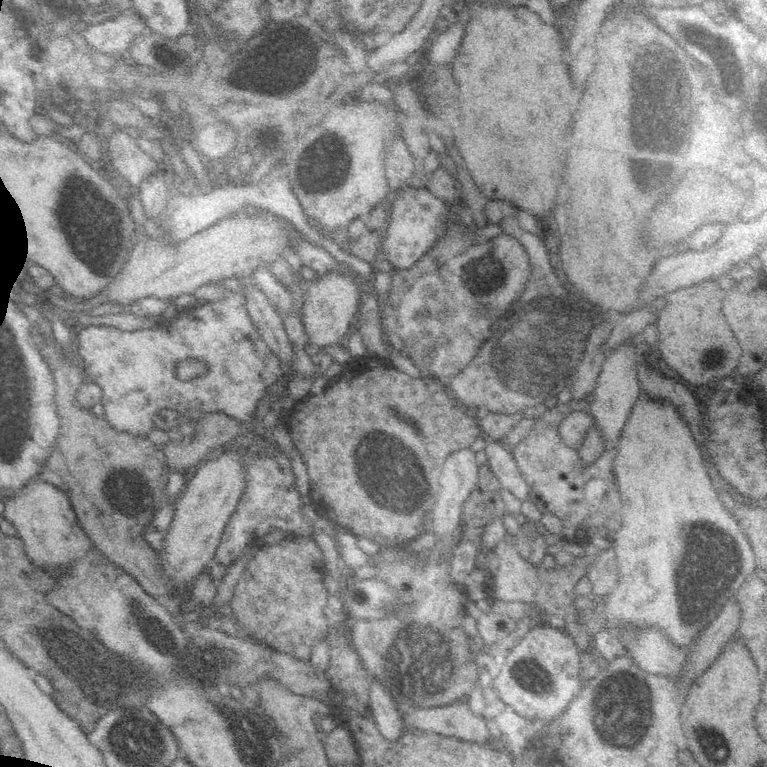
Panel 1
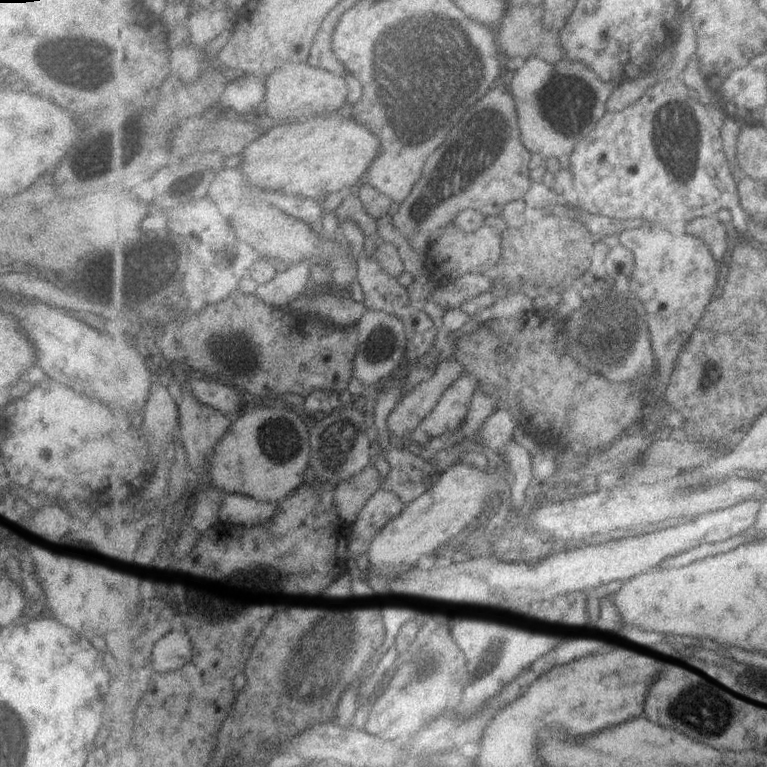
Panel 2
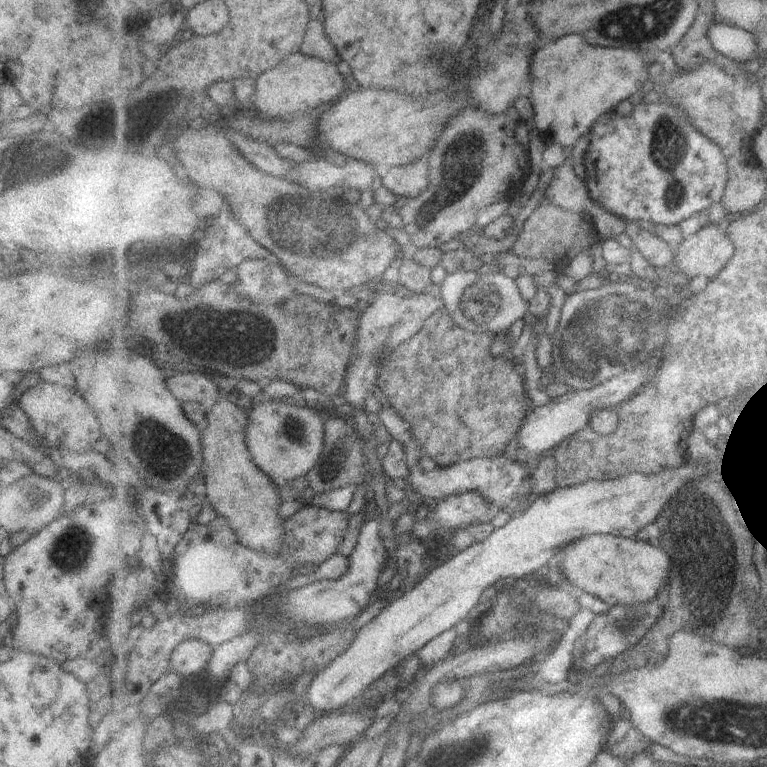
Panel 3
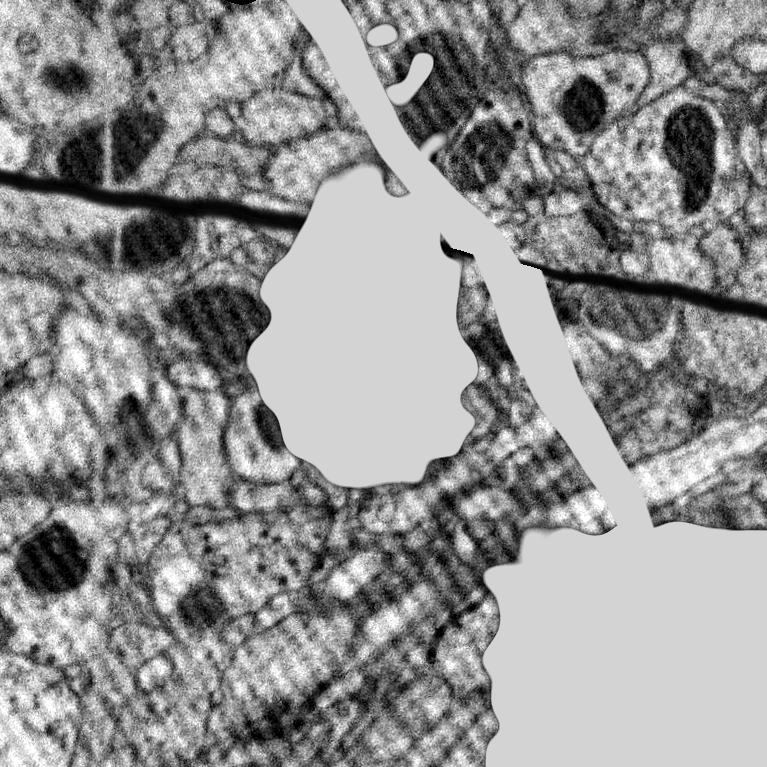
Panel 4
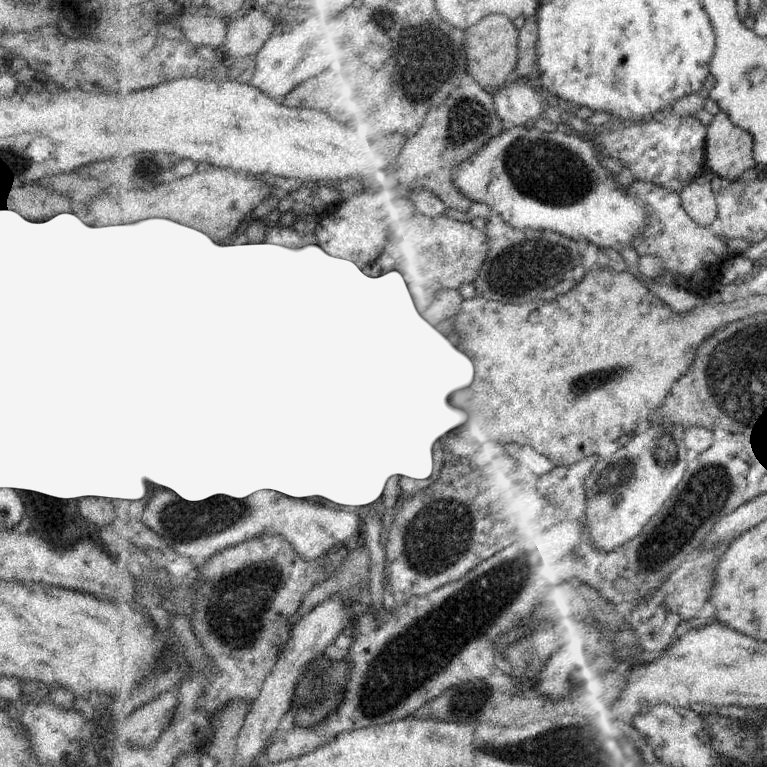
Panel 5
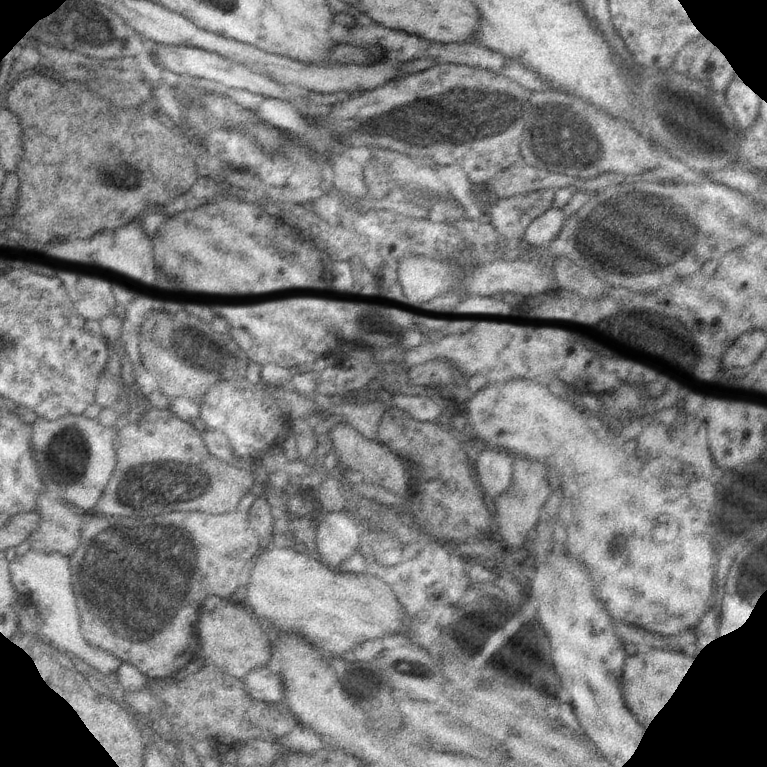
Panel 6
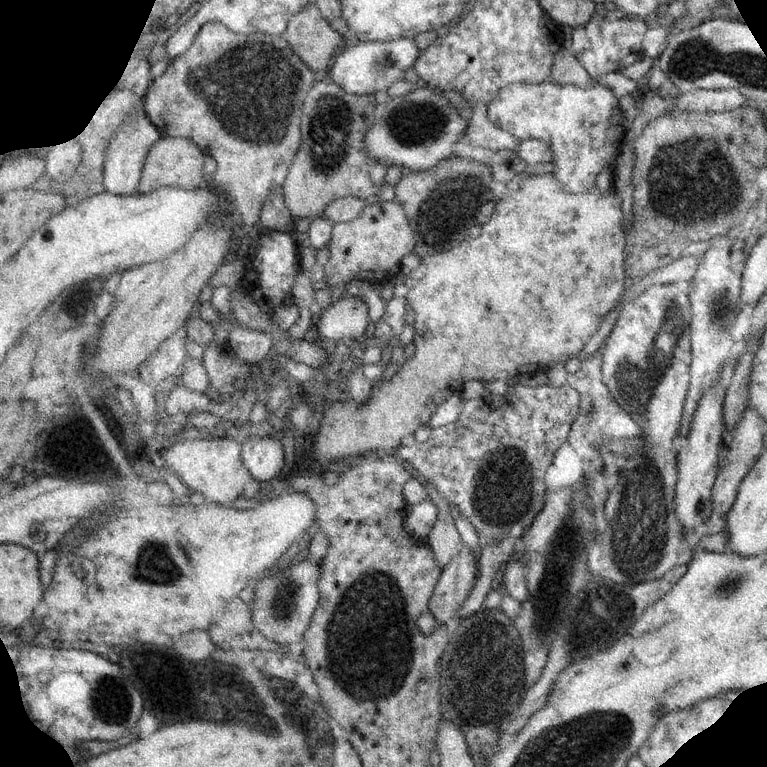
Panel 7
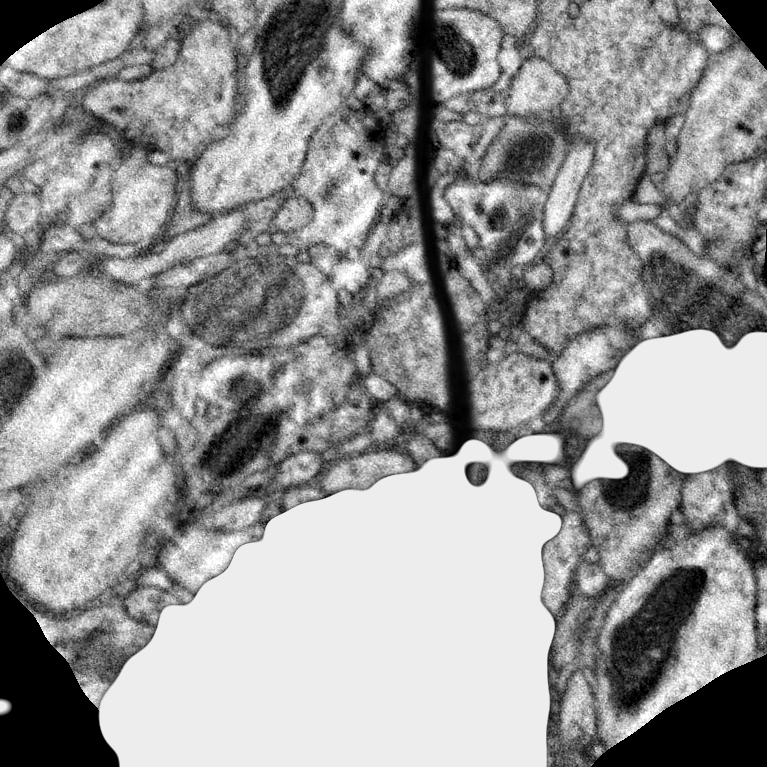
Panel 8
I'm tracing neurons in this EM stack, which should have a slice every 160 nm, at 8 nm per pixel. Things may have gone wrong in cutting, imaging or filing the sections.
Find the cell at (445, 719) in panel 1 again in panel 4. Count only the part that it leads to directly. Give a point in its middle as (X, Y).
(725, 245)

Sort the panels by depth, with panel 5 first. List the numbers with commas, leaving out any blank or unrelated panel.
5, 7, 6, 2, 4, 3, 8, 1

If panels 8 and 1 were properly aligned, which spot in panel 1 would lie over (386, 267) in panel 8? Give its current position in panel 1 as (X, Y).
(476, 456)

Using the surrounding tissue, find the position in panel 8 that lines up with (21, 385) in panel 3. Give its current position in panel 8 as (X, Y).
(109, 609)

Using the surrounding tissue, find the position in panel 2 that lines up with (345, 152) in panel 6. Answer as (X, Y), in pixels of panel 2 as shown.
(574, 554)

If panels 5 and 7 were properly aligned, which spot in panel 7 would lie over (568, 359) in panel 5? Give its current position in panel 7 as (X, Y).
(534, 270)

